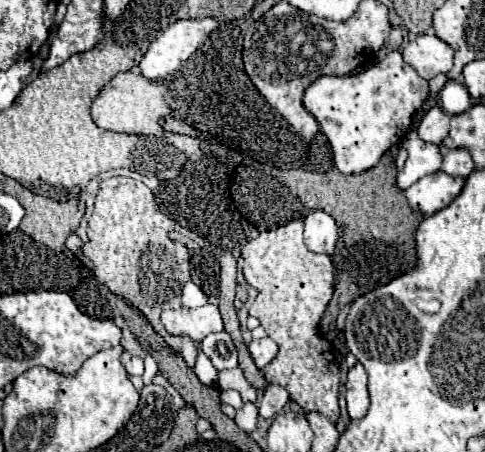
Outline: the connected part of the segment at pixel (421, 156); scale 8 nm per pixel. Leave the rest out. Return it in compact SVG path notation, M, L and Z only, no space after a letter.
M410 132L406 136L404 148L408 150L408 160L396 176L396 184L400 190L406 190L420 178L438 172L440 164L442 164L442 154L440 154L438 146L420 140L416 132Z

